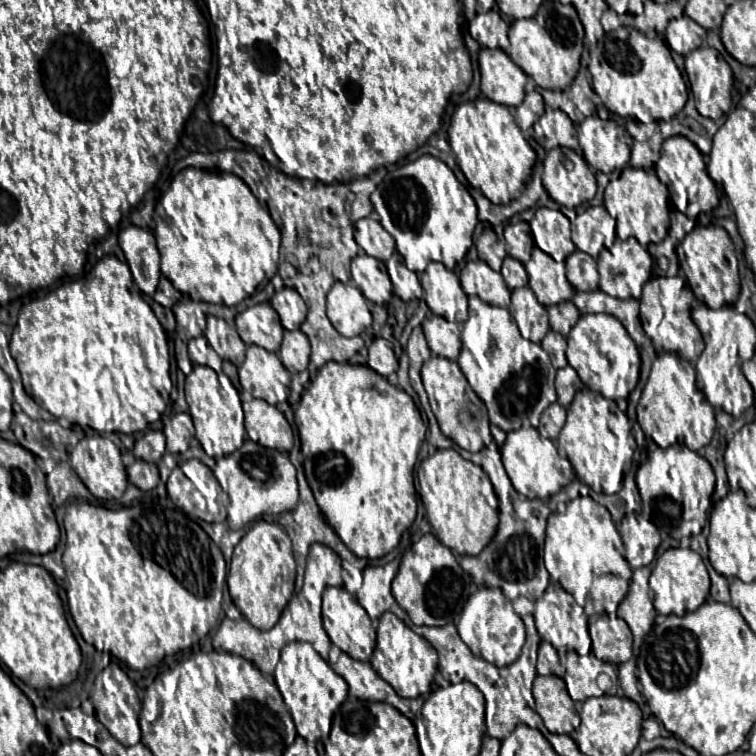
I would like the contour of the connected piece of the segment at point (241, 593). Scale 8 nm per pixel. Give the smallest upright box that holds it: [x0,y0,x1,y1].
[227,521,296,630]

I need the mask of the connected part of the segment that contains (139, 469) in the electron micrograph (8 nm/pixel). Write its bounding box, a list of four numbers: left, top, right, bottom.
[127,460,159,490]

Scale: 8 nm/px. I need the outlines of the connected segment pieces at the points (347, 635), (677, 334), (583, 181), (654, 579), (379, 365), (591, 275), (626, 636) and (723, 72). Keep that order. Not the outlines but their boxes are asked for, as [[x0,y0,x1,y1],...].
[[323,588,375,662],[641,278,703,360],[543,148,597,208],[649,548,709,616],[369,338,397,376],[567,250,599,290],[589,614,633,666],[685,46,733,120]]

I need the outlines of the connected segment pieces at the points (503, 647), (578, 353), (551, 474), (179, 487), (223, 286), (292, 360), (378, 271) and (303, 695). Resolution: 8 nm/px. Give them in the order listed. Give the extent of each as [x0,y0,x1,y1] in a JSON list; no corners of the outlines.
[[457,588,525,668],[567,314,639,400],[501,428,574,498],[167,460,229,522],[155,168,281,306],[279,330,311,374],[351,254,393,306],[273,642,347,742]]

